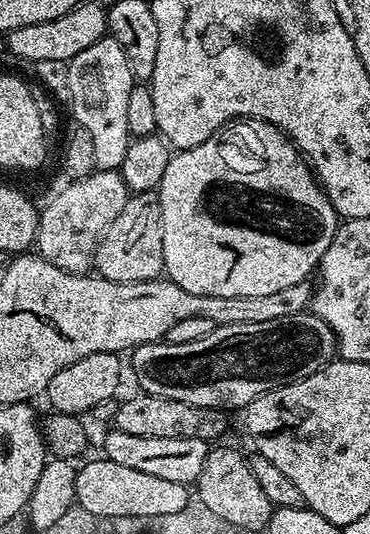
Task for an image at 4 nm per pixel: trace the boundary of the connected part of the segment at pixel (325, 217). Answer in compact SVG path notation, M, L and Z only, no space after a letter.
M262 119L231 121L215 131L212 137L208 137L208 141L187 151L171 154L168 169L164 169L164 177L158 182L156 194L160 201L162 218L162 266L165 278L180 285L180 289L188 289L188 293L208 297L264 297L267 293L288 289L288 285L307 282L321 264L328 245L332 245L332 237L340 222L332 201L328 201L313 170L300 158L298 148L286 138L279 127L273 127Z

